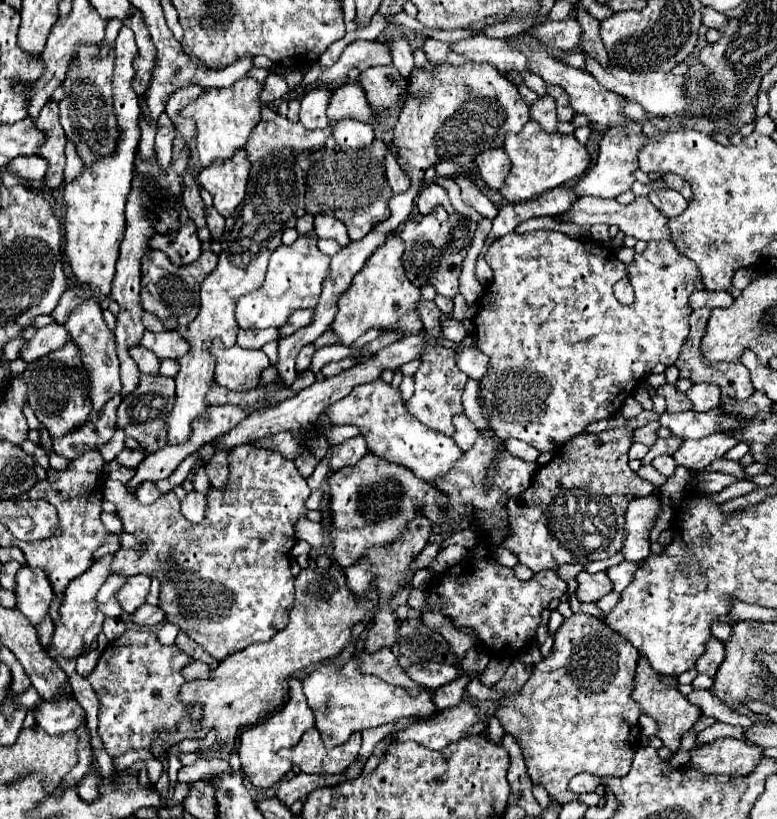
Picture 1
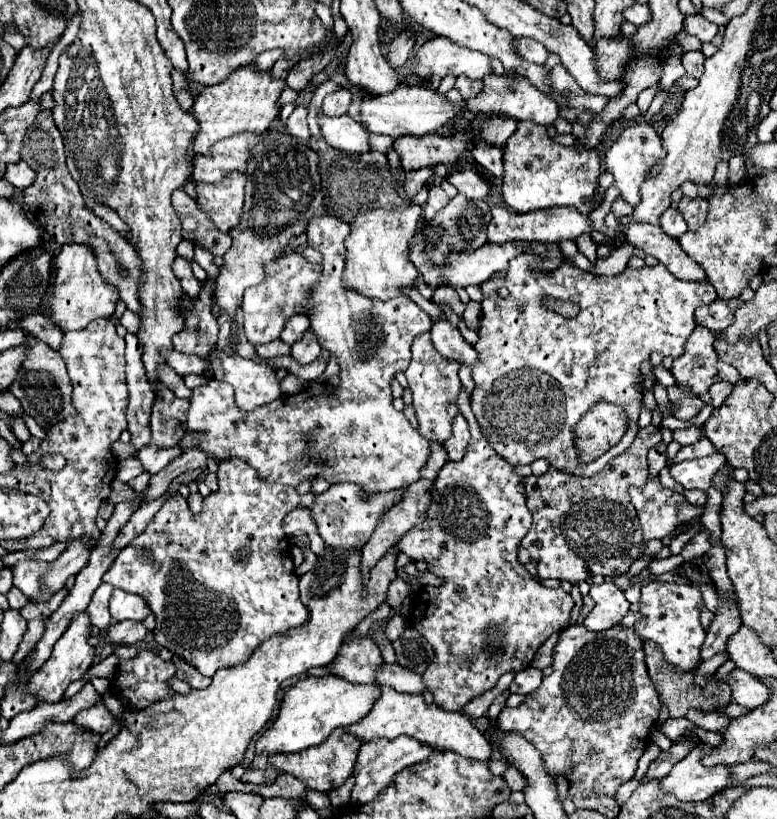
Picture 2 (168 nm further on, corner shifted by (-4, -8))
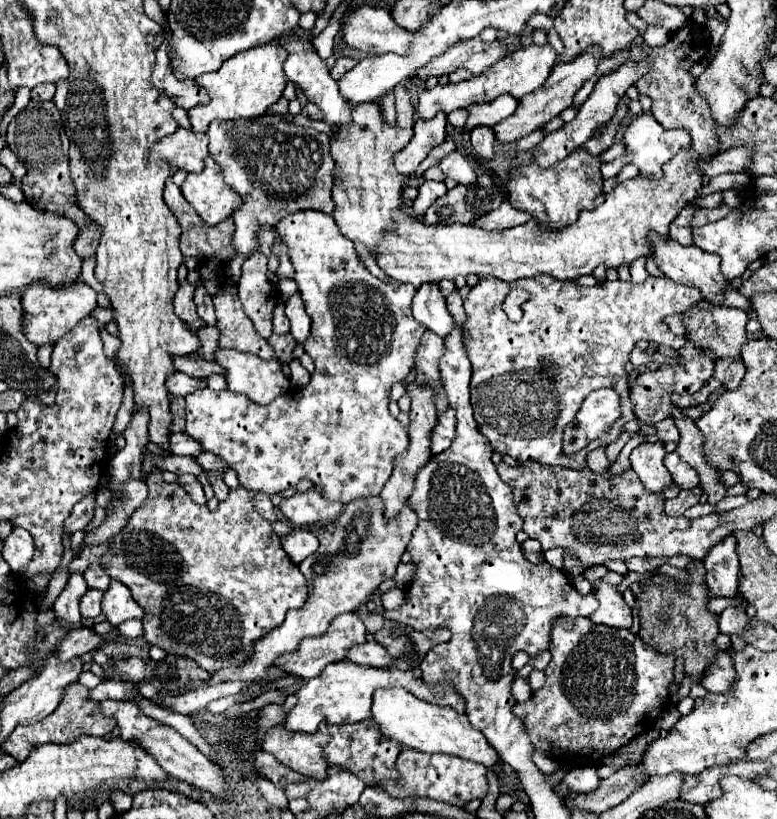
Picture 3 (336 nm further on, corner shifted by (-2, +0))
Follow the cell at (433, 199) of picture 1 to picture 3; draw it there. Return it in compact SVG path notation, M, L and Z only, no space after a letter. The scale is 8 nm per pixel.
M427 180L419 186L419 196L415 198L413 202L413 210L417 216L423 216L425 210L441 196L445 196L447 188L445 188L445 182L435 182L435 180Z

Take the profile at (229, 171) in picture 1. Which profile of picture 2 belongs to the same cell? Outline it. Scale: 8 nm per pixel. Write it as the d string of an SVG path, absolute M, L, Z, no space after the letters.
M231 172L219 184L197 182L197 204L221 232L229 232L243 212L245 174Z

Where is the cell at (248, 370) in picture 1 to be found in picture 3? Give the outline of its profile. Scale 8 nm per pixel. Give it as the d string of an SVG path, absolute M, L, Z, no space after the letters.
M217 348L215 350L215 360L223 366L223 376L227 380L227 388L235 394L245 394L249 400L257 402L257 404L269 404L271 400L275 400L277 396L281 396L281 392L289 392L291 382L285 378L281 366L277 360L261 360L255 358L251 354L243 354L237 350L227 350L227 348Z

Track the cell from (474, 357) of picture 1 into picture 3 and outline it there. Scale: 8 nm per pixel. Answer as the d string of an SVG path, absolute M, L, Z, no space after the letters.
M423 284L417 290L411 308L415 320L421 322L427 330L439 334L441 338L447 338L453 332L455 320L447 310L445 296L441 294L437 284Z

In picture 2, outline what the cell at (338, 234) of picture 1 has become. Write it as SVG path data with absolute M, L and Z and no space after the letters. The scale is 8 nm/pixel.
M317 216L309 222L307 230L307 244L315 250L321 252L323 260L321 260L321 282L317 282L317 286L313 286L313 290L309 290L309 320L311 320L311 330L315 332L317 340L319 340L319 346L329 350L335 358L337 358L337 364L339 364L339 384L337 386L329 386L329 384L323 384L323 386L311 386L309 394L305 391L300 392L297 395L281 396L277 398L275 402L263 406L263 408L255 408L251 412L243 412L243 410L237 410L235 406L235 400L233 400L233 388L227 384L227 382L219 382L219 380L211 380L209 384L205 386L199 386L193 390L193 396L189 398L191 406L187 410L187 430L189 432L199 432L201 434L201 442L197 442L197 450L205 450L205 454L211 454L213 458L225 462L229 458L241 458L245 460L249 466L253 466L253 470L257 470L257 474L267 480L267 482L281 482L281 484L287 484L287 486L297 486L301 484L303 480L315 480L315 478L325 478L329 484L341 484L341 482L353 482L357 486L361 486L367 494L377 494L377 492L389 492L389 490L397 490L401 486L407 486L407 484L413 484L419 480L419 472L421 468L425 466L427 458L429 458L429 440L423 438L411 424L409 420L405 418L403 412L397 412L393 408L393 398L391 398L391 380L395 378L397 372L405 372L407 366L409 366L409 360L411 360L411 342L423 334L423 332L429 332L431 326L433 326L433 320L415 304L409 300L409 296L401 294L397 298L391 298L389 302L373 302L371 298L365 298L361 294L355 294L355 290L349 290L349 286L343 284L343 270L345 270L345 236L349 234L349 224L347 222L341 222L339 218L333 218L333 216Z

